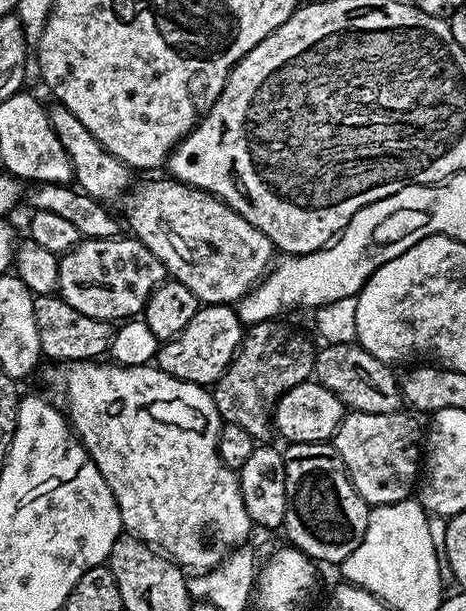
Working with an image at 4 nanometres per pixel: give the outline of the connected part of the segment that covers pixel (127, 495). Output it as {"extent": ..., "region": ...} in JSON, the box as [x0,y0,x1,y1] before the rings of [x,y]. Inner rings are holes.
{"extent":[47,361,253,573],"region":[[[73,361],[51,365],[47,371],[47,379],[63,394],[62,406],[65,408],[67,422],[71,424],[71,430],[79,436],[88,455],[95,462],[96,469],[105,477],[109,489],[119,506],[119,516],[123,522],[123,531],[136,535],[138,539],[151,544],[152,548],[158,549],[169,559],[174,559],[180,567],[191,573],[204,573],[212,571],[219,566],[236,547],[246,544],[247,534],[253,531],[253,524],[249,513],[245,509],[245,501],[241,497],[239,488],[239,476],[230,467],[226,467],[219,456],[219,428],[221,420],[219,410],[215,404],[215,396],[206,387],[198,387],[196,383],[181,381],[177,377],[169,377],[160,367],[146,366],[123,366],[114,361]]]}

